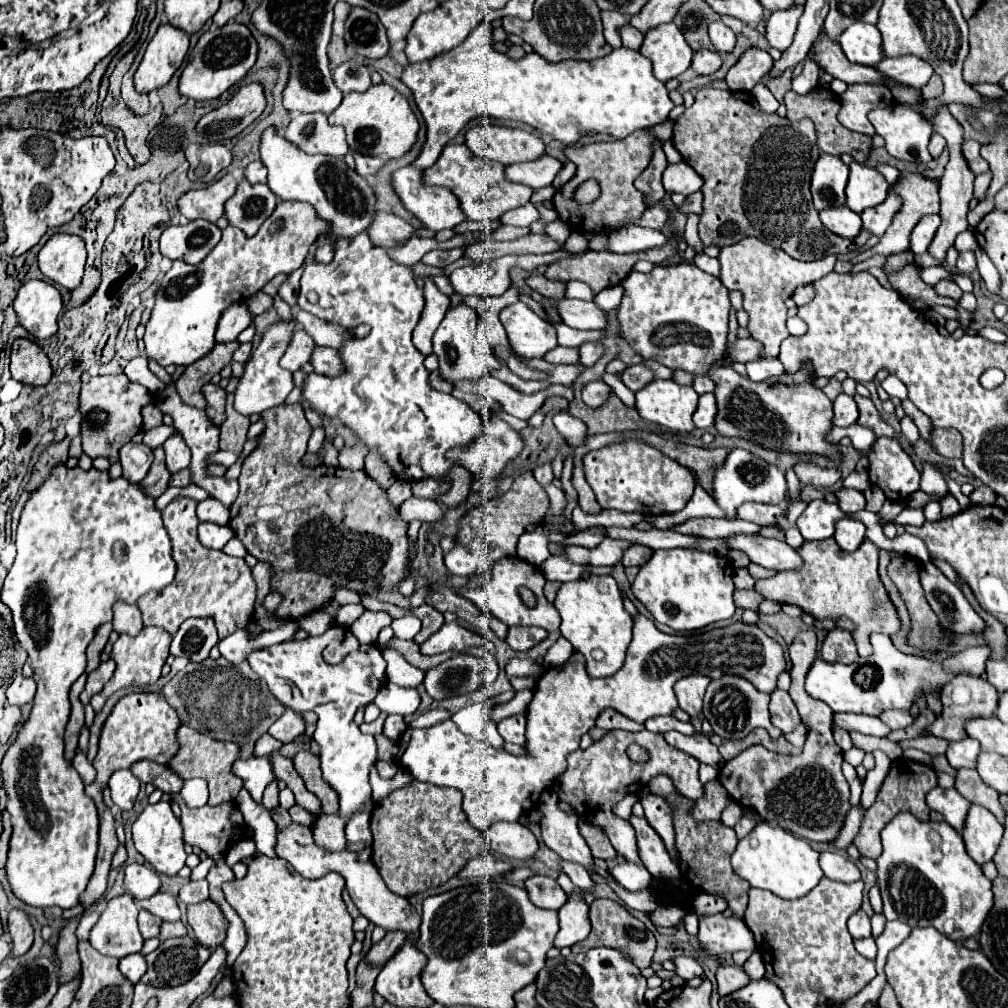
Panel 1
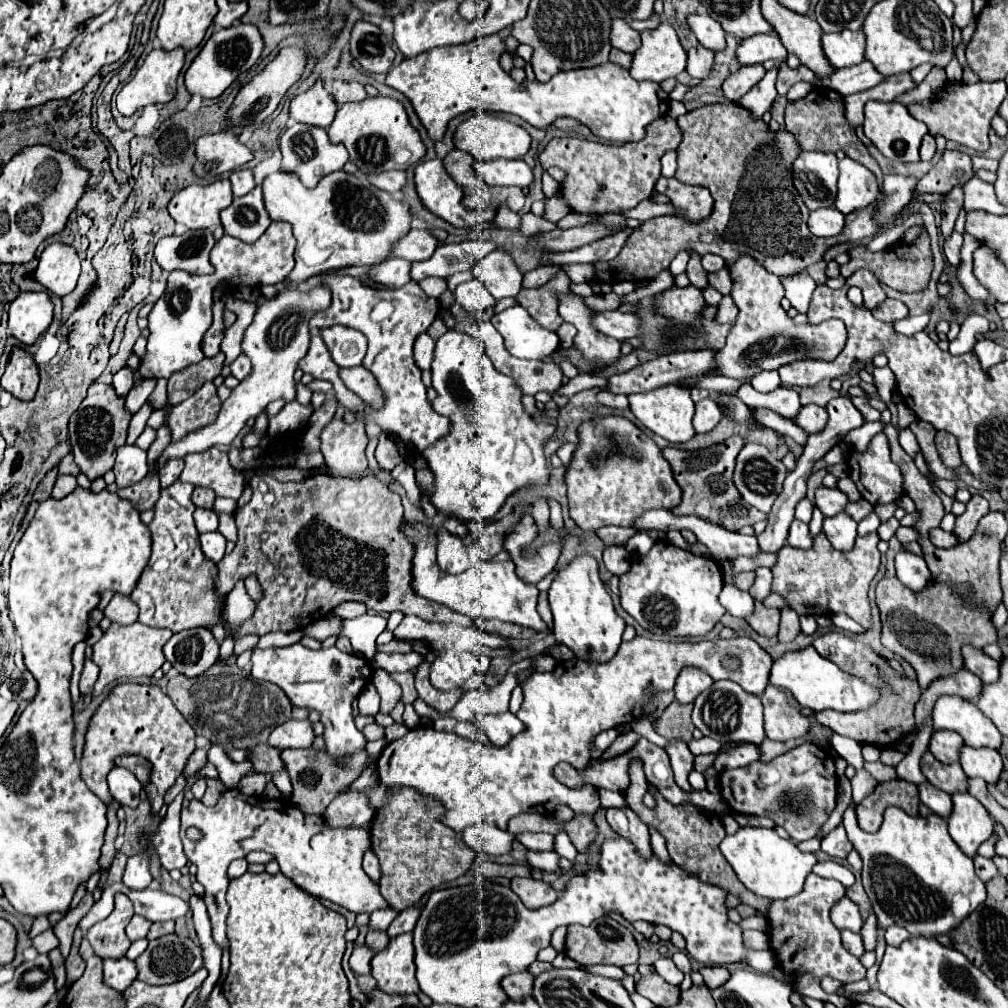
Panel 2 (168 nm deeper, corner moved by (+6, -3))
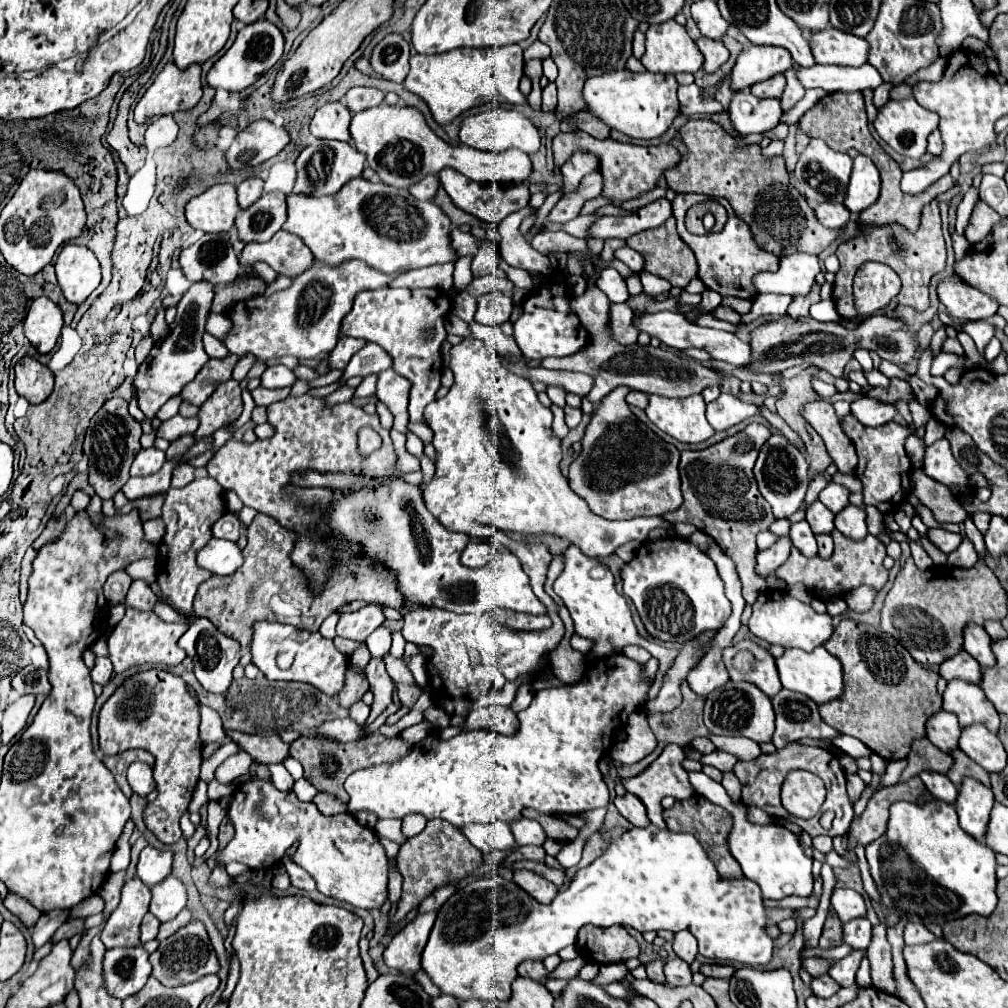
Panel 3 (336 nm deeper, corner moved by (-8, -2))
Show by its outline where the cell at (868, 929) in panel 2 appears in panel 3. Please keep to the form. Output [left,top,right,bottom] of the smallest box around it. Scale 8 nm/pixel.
[867,923,895,995]

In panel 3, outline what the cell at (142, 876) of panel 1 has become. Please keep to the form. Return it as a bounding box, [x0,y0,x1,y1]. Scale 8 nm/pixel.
[137,845,173,887]

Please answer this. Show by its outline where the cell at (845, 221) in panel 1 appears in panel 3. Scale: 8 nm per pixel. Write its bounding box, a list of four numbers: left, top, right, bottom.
[815,203,851,229]

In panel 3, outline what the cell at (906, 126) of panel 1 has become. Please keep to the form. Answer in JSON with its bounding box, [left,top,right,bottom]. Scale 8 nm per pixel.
[875,97,939,157]

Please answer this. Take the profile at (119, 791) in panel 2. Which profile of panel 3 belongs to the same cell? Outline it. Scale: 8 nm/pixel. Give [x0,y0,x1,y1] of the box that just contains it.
[127,761,155,797]

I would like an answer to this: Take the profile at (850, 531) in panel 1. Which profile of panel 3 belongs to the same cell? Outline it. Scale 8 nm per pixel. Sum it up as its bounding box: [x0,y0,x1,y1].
[835,505,867,541]

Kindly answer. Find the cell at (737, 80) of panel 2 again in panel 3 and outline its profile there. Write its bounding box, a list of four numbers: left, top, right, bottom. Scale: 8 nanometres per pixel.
[751,75,785,99]

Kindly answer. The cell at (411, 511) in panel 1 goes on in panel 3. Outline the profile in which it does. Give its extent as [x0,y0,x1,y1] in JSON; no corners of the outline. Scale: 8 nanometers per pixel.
[461,541,495,569]

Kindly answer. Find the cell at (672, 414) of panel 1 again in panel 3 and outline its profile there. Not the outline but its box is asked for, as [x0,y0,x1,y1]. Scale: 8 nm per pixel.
[645,395,715,443]

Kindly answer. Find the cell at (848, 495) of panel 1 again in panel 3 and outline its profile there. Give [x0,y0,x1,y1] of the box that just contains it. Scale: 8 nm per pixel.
[819,483,849,513]

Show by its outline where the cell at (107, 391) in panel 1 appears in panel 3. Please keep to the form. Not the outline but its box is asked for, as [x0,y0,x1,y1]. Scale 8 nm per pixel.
[83,399,143,499]

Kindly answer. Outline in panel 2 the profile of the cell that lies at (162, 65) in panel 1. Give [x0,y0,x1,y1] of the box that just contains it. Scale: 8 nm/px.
[117,48,185,116]

